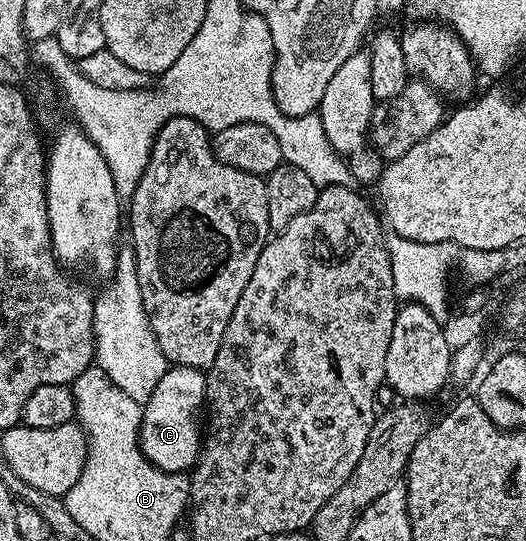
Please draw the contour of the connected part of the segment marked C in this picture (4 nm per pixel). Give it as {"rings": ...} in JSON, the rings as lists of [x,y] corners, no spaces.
{"rings":[[[171,366],[143,406],[140,450],[151,464],[167,473],[190,471],[199,458],[206,403],[206,375],[197,369]]]}

